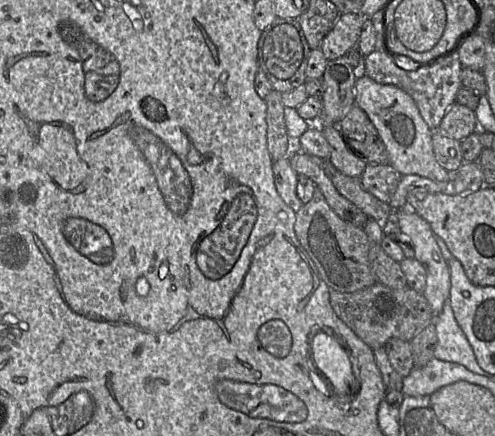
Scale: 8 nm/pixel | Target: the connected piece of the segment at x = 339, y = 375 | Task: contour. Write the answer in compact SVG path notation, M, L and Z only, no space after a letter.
M317 331L311 338L314 364L330 379L336 391L343 395L353 380L350 356L341 341L329 332Z

